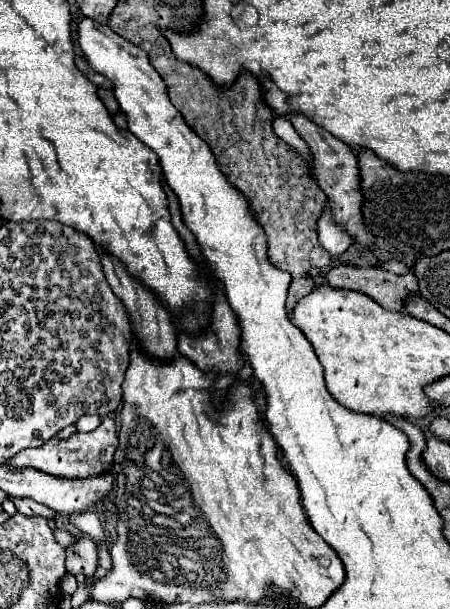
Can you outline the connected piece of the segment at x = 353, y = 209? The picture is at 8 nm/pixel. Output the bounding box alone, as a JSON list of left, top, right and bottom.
[289,114,373,246]

